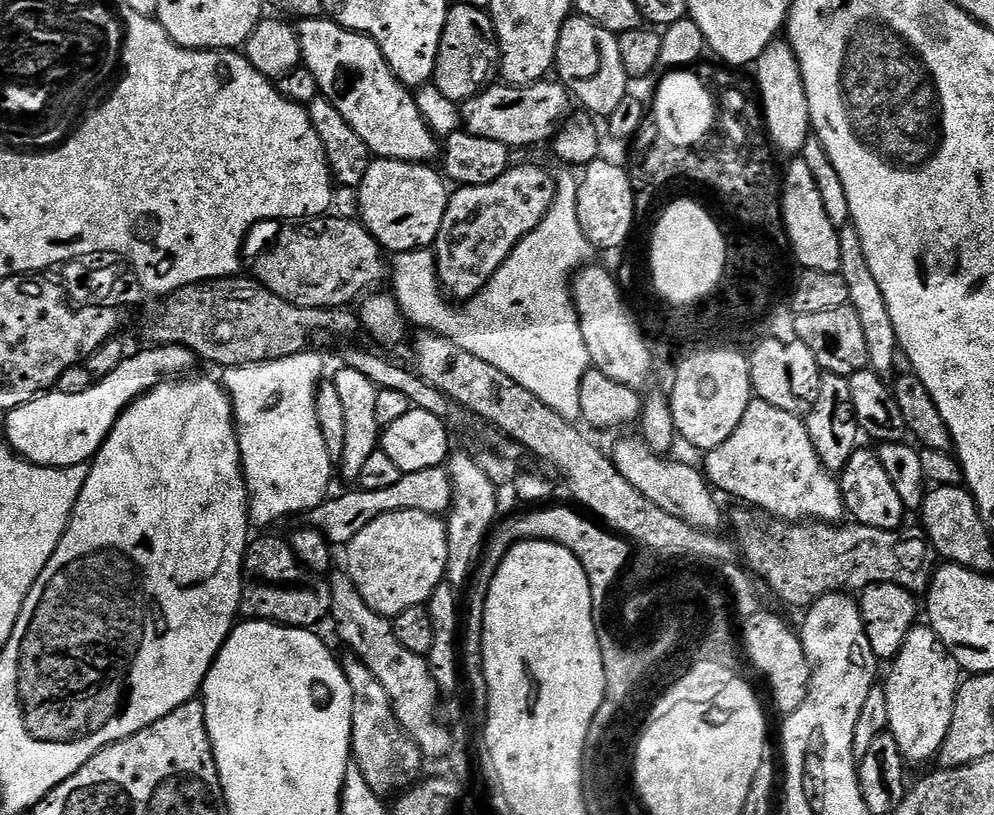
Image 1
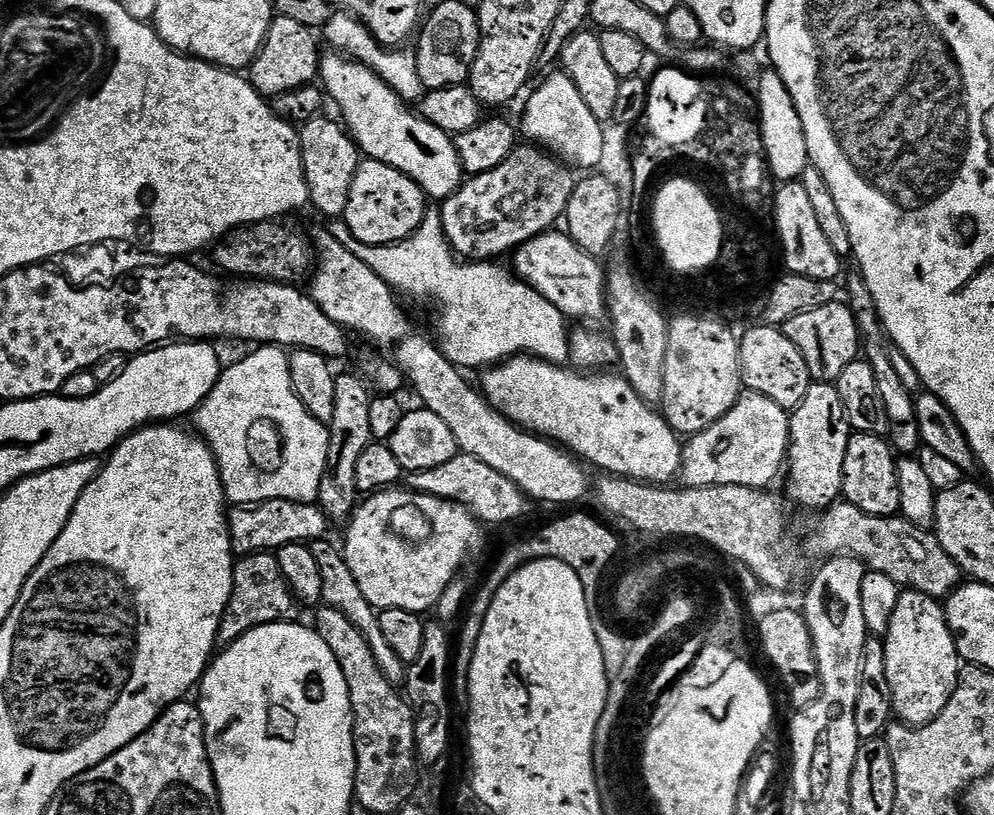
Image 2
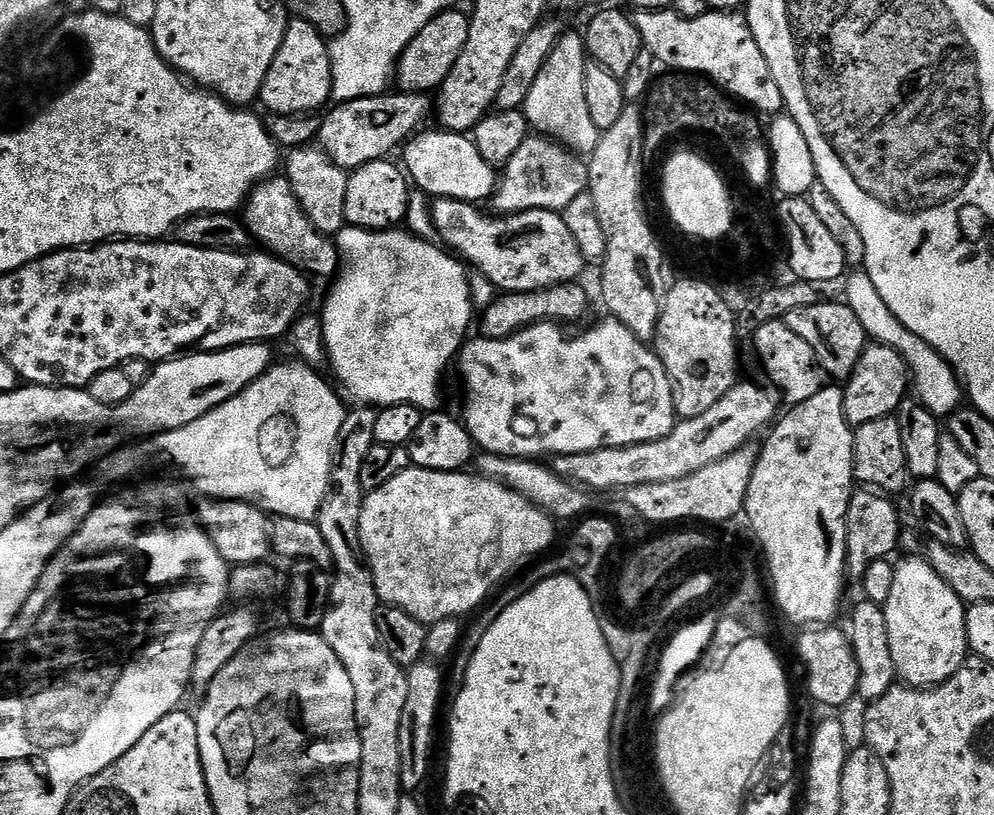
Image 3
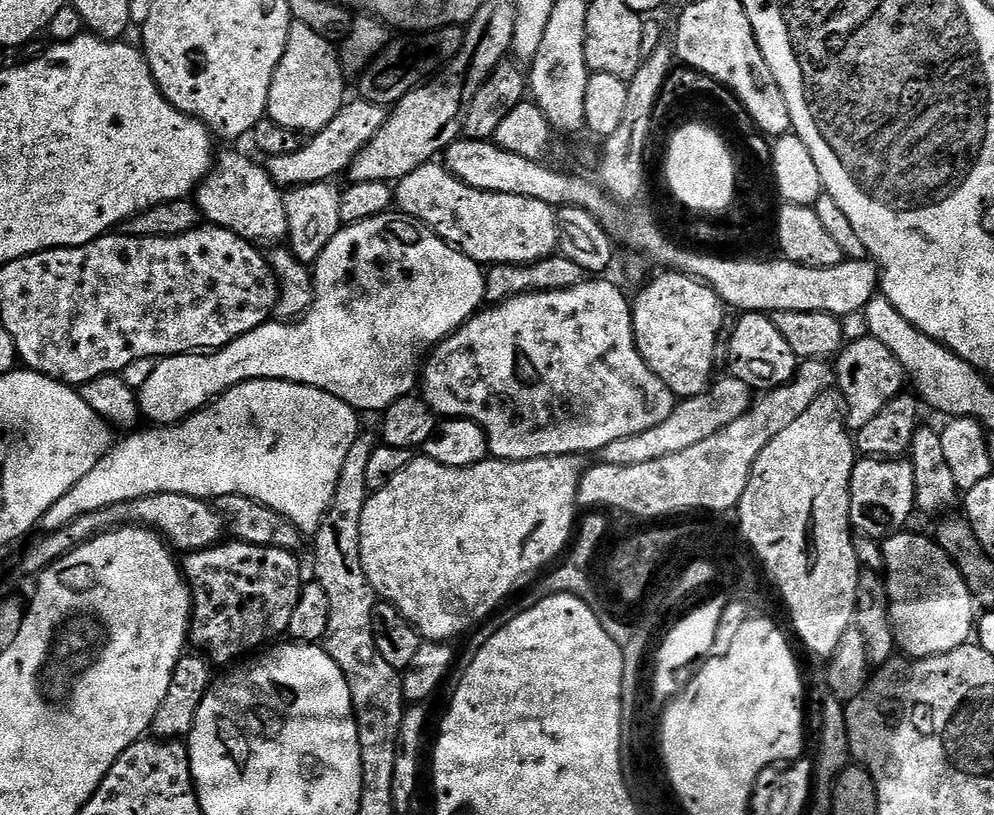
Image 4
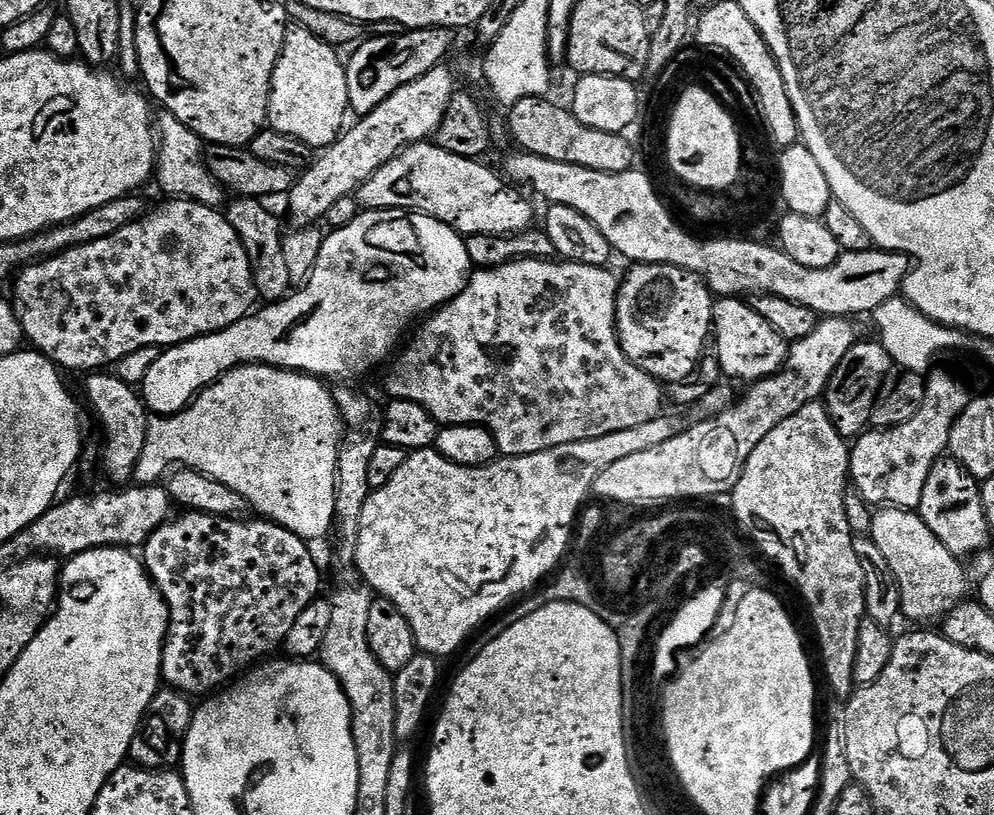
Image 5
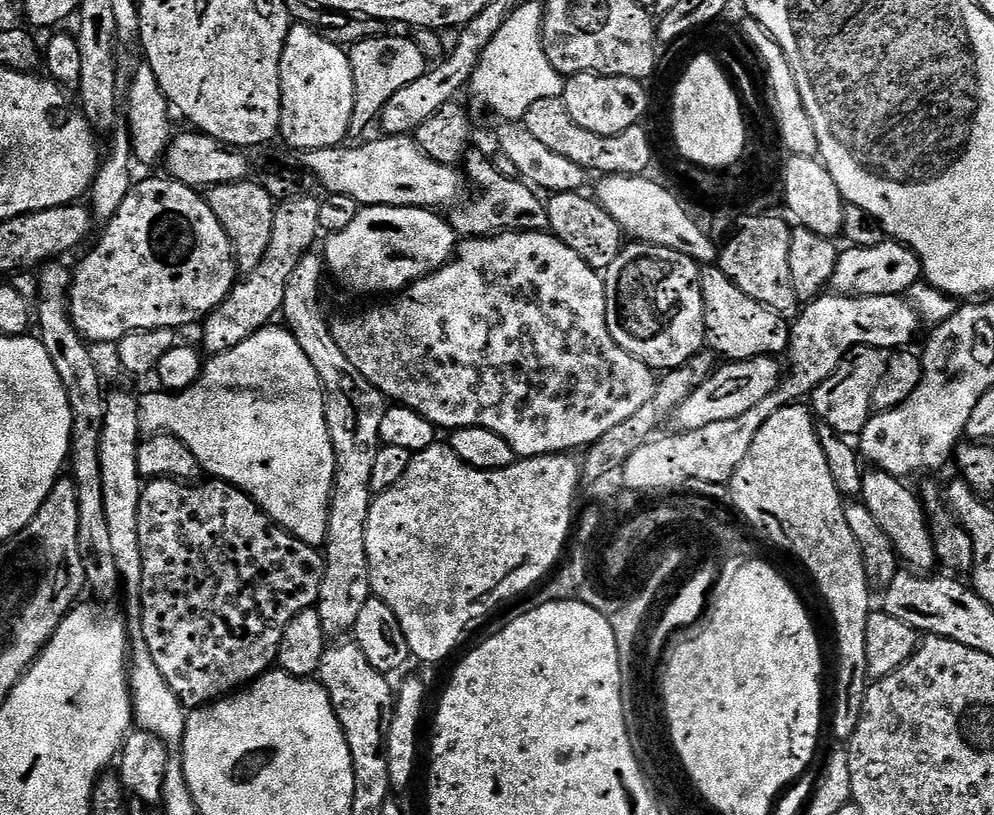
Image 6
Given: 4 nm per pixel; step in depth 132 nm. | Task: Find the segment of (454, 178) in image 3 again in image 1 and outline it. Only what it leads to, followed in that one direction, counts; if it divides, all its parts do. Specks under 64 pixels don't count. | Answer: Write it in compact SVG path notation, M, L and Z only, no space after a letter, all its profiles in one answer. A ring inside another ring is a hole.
M321 18L319 20L302 20L295 25L298 42L300 43L300 59L303 67L314 74L320 87L320 96L328 100L354 126L354 134L366 142L373 157L381 160L405 160L411 164L427 164L435 161L438 156L438 137L428 129L428 124L416 105L416 97L404 83L390 70L382 50L368 36L361 32L352 32L336 24L333 20Z

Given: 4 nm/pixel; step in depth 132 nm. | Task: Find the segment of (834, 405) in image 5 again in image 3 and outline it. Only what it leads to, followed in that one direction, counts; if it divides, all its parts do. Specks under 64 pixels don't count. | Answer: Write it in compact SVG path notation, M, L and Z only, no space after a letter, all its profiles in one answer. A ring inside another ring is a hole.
M869 343L852 368L852 375L843 385L844 416L853 426L891 416L905 403L904 391L907 388L909 391L910 373L904 359L885 344Z

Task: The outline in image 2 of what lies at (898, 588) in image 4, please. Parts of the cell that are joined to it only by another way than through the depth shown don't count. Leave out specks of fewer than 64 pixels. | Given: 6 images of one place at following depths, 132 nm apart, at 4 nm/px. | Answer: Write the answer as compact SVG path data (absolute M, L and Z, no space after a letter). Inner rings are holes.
M901 591L894 618L890 618L890 630L882 639L893 713L913 726L934 722L946 710L962 667L943 603L921 592Z

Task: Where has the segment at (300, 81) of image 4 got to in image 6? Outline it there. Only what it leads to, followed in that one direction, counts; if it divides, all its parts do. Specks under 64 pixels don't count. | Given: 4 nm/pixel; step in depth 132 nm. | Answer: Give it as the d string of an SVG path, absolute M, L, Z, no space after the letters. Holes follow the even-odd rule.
M293 23L280 63L279 139L300 152L338 148L353 131L354 74L348 52L305 24Z

